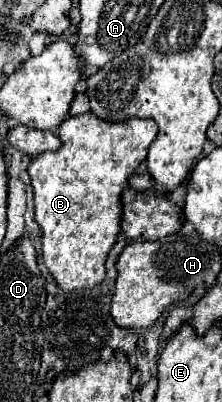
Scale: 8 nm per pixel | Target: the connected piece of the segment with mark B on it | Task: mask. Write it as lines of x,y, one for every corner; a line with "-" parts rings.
93,112
69,116
57,130
61,148
33,158
29,166
31,186
35,192
35,220
43,230
43,260
53,274
57,286
65,292
77,288
93,288
105,278
105,260
121,232
121,194
129,186
129,178
147,158
149,144
157,138
157,124
151,118
133,118
129,122
105,122

